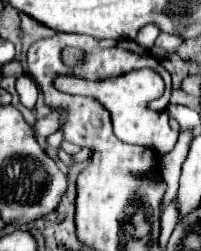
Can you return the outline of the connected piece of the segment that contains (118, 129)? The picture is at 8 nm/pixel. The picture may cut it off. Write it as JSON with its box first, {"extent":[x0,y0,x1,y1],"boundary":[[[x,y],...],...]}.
{"extent":[55,68,179,153],"boundary":[[[143,68],[124,76],[100,81],[85,81],[85,79],[77,79],[77,77],[59,77],[55,81],[55,87],[63,93],[69,93],[69,95],[85,95],[85,97],[99,101],[111,113],[113,131],[123,143],[143,145],[143,147],[149,147],[157,153],[169,153],[177,143],[179,133],[169,127],[167,115],[151,111],[147,107],[149,101],[161,97],[165,90],[163,79],[152,69]]]}

